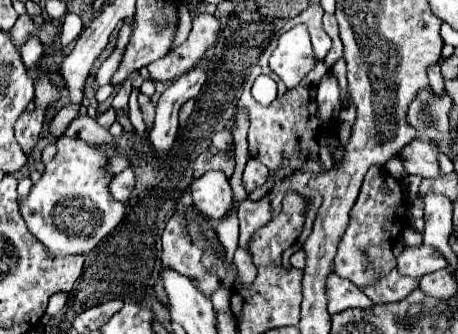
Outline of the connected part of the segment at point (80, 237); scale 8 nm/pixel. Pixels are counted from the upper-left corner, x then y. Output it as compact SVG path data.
M60 137L56 149L54 159L44 167L42 179L34 183L30 195L22 201L20 213L30 233L46 245L52 257L86 255L122 223L126 205L110 193L114 173L108 171L110 157L102 153L102 147Z

